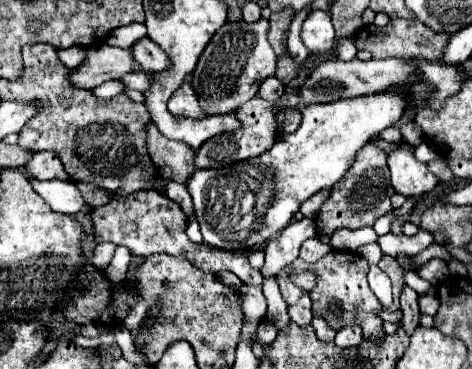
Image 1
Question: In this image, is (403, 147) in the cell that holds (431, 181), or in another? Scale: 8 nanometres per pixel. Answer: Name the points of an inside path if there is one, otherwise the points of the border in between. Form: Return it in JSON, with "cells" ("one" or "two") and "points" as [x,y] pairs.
{"cells":"one","points":[[424,181]]}

